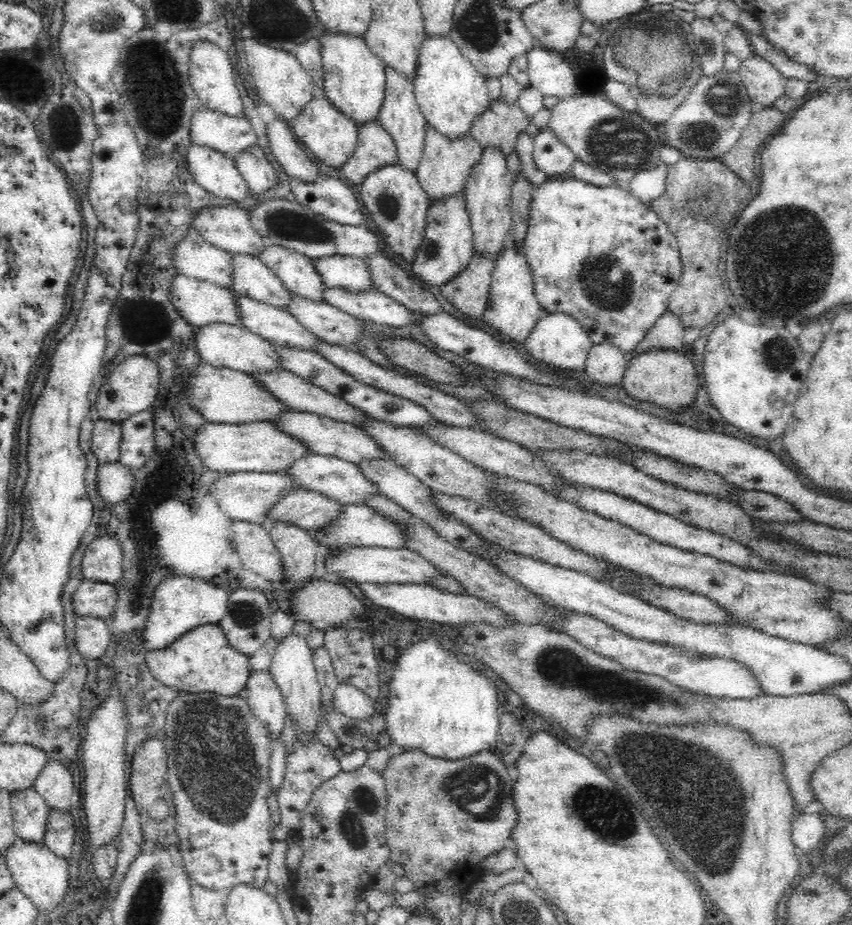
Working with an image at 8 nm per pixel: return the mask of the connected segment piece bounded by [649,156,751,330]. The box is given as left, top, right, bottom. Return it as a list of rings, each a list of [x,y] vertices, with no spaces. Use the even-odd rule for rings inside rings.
[[[682,156],[677,164],[667,167],[664,193],[649,205],[677,237],[681,249],[681,279],[670,296],[668,311],[679,318],[684,328],[705,330],[730,311],[726,308],[724,284],[718,274],[722,232],[728,228],[732,216],[738,214],[744,200],[750,199],[751,188],[719,159]]]

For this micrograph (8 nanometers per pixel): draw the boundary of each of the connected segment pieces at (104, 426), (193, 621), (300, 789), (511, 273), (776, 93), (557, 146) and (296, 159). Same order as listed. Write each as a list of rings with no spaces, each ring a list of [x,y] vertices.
[[[97,418],[91,437],[91,449],[99,465],[119,460],[121,443],[120,423]]]
[[[168,576],[162,580],[150,602],[150,610],[143,632],[144,649],[146,651],[159,650],[172,644],[186,632],[203,625],[219,625],[227,614],[229,593],[226,590],[208,584],[204,580],[182,578],[182,576]]]
[[[316,734],[316,740],[312,744],[298,744],[296,740],[292,744],[292,751],[286,756],[284,782],[278,790],[277,800],[281,814],[282,826],[290,830],[291,834],[298,832],[301,827],[301,814],[313,792],[326,780],[336,776],[342,767],[340,758],[333,755],[333,750],[324,745]]]
[[[509,238],[503,254],[496,258],[491,276],[488,306],[483,316],[484,322],[490,324],[496,330],[496,334],[502,334],[508,340],[512,340],[512,344],[514,342],[524,344],[530,332],[536,328],[541,316],[542,312],[534,296],[530,269],[527,267],[525,255],[516,253],[514,242]]]
[[[757,54],[742,61],[738,73],[752,105],[770,107],[785,94],[783,74]]]
[[[548,126],[538,130],[533,139],[533,154],[537,168],[549,179],[570,179],[577,162],[570,149],[564,147]]]
[[[274,119],[272,124],[267,124],[266,137],[270,144],[270,154],[280,164],[284,174],[305,182],[312,182],[316,176],[320,176],[319,168],[300,148],[288,122]]]

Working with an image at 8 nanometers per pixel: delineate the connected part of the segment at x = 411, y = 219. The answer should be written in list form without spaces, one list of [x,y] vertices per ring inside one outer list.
[[[396,164],[368,175],[360,187],[360,192],[362,204],[366,208],[368,226],[380,237],[382,246],[390,250],[392,256],[404,260],[406,264],[413,264],[425,240],[430,204],[416,174],[404,171]]]

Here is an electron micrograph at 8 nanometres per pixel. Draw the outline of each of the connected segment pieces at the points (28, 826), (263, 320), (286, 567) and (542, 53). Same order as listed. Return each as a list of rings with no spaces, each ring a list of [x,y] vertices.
[[[32,786],[12,791],[10,800],[16,836],[42,843],[50,809],[44,797]]]
[[[232,291],[239,323],[270,343],[313,350],[315,336],[284,309]]]
[[[291,524],[266,527],[281,562],[282,586],[288,592],[297,592],[314,579],[316,552],[319,546],[308,530]]]
[[[534,46],[528,55],[529,86],[542,96],[552,96],[560,100],[571,100],[576,95],[579,79],[570,64],[540,46]]]

